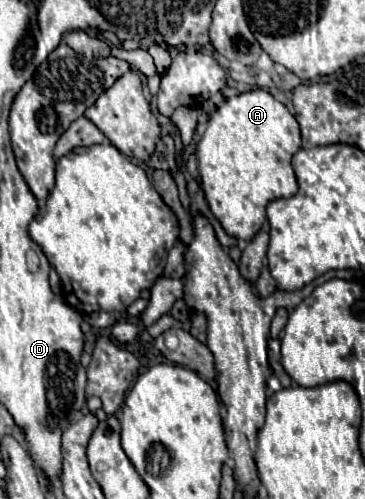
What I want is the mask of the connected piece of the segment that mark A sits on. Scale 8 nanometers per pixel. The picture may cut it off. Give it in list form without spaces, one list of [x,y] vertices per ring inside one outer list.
[[[252,89],[236,97],[226,99],[222,107],[210,117],[208,127],[198,141],[198,169],[202,177],[202,187],[210,211],[220,221],[224,231],[236,239],[250,241],[266,221],[266,205],[272,199],[292,197],[298,191],[296,175],[292,169],[292,155],[300,149],[300,127],[296,117],[268,91]]]

